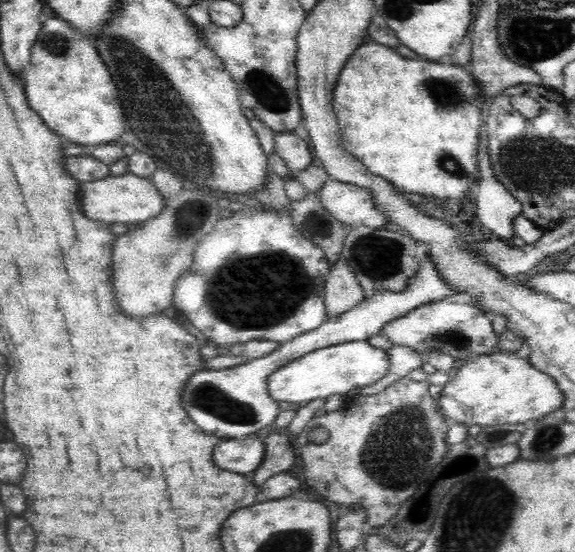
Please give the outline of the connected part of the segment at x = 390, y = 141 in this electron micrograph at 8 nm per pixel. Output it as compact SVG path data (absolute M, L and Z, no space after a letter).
M367 40L349 57L338 78L332 102L340 140L345 150L369 172L405 192L441 200L461 200L465 192L476 191L478 132L485 126L485 114L492 100L483 95L482 88L470 76L467 66L425 58L407 60L395 49Z

